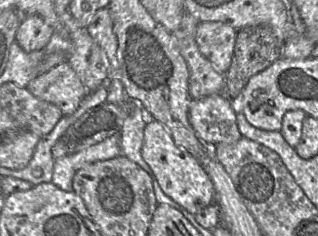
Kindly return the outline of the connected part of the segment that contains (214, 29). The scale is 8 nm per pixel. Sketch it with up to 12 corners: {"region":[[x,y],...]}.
{"region":[[199,22],[196,43],[221,74],[230,67],[237,31]]}

